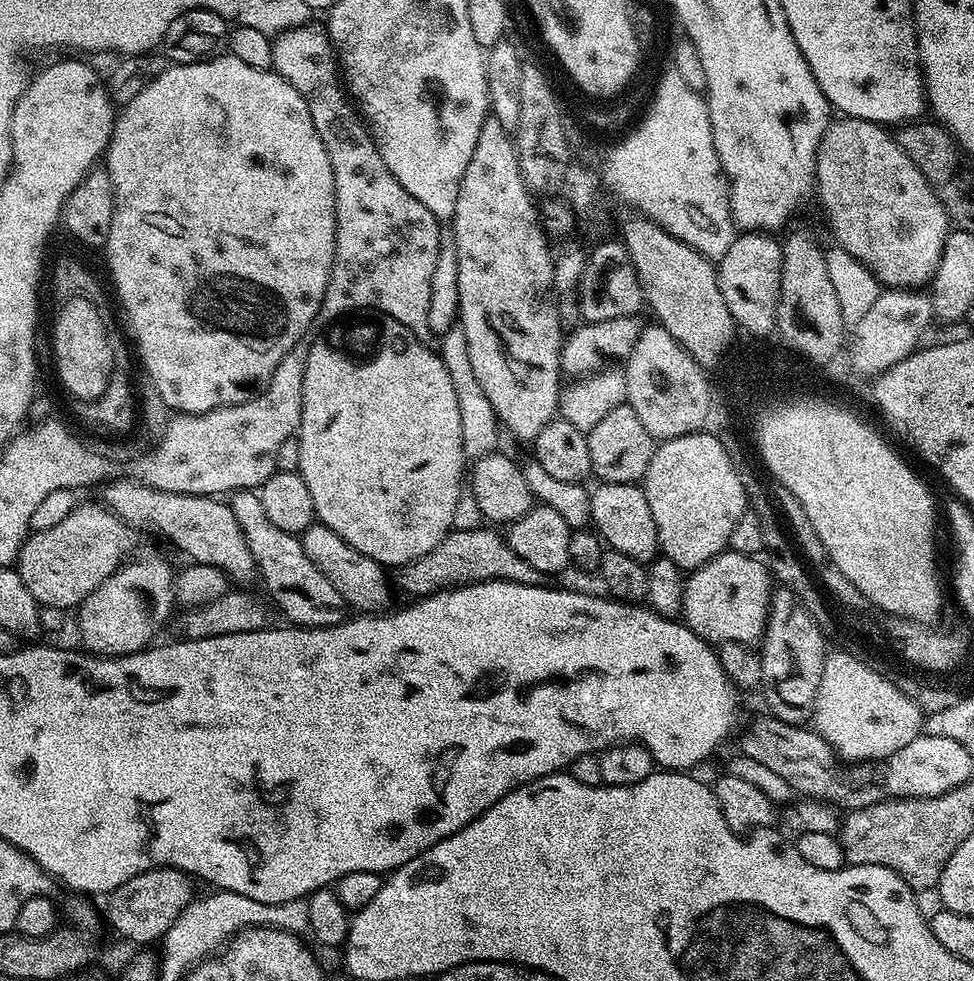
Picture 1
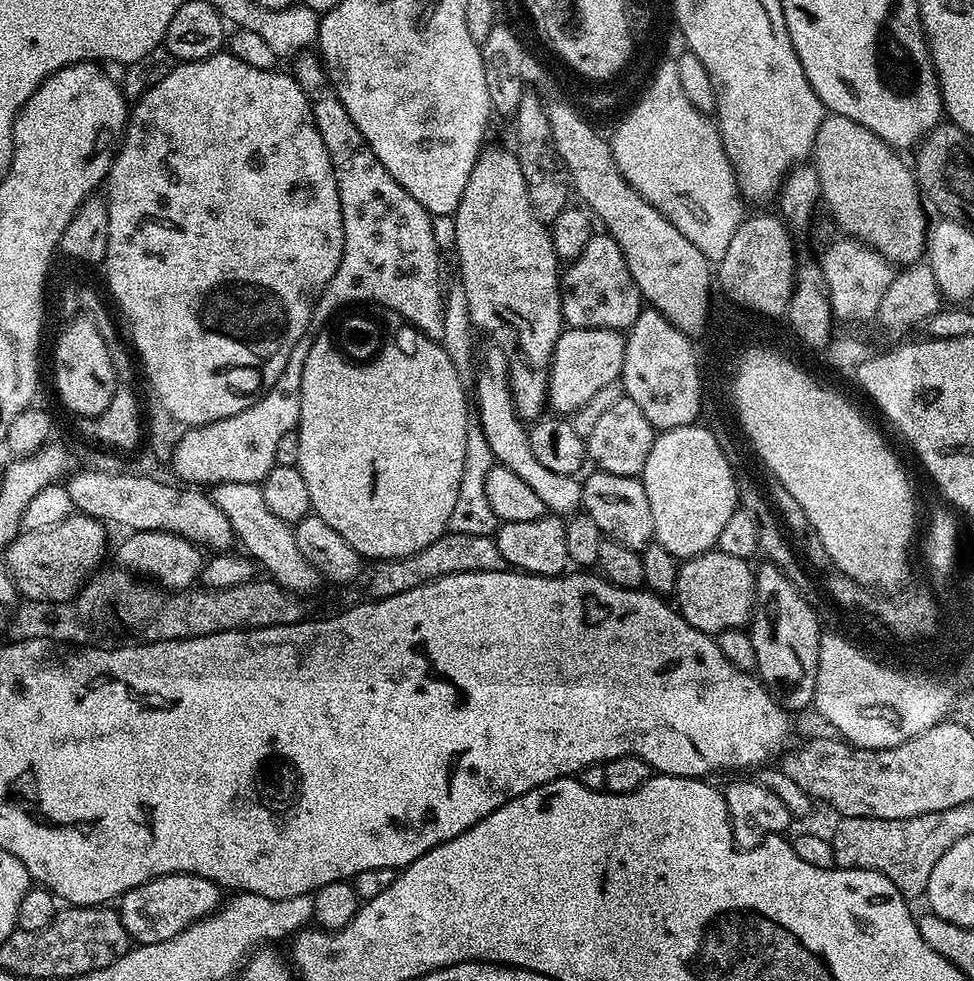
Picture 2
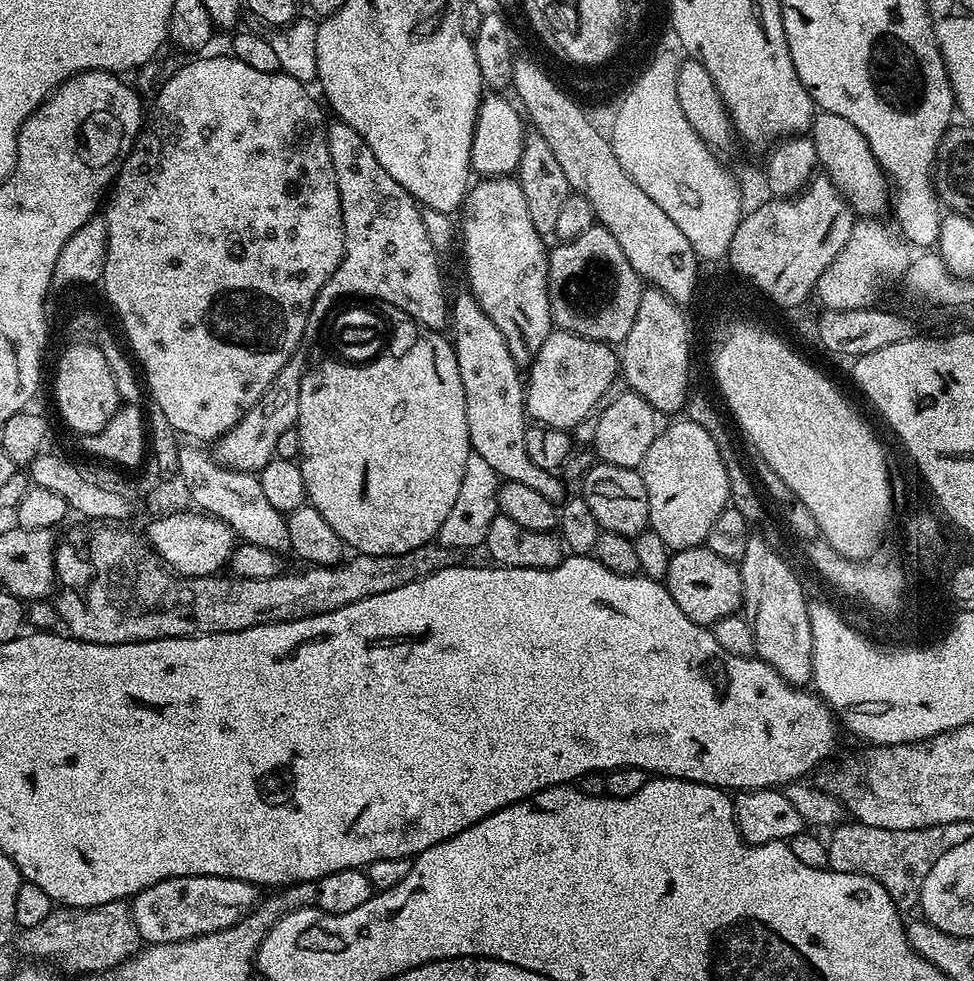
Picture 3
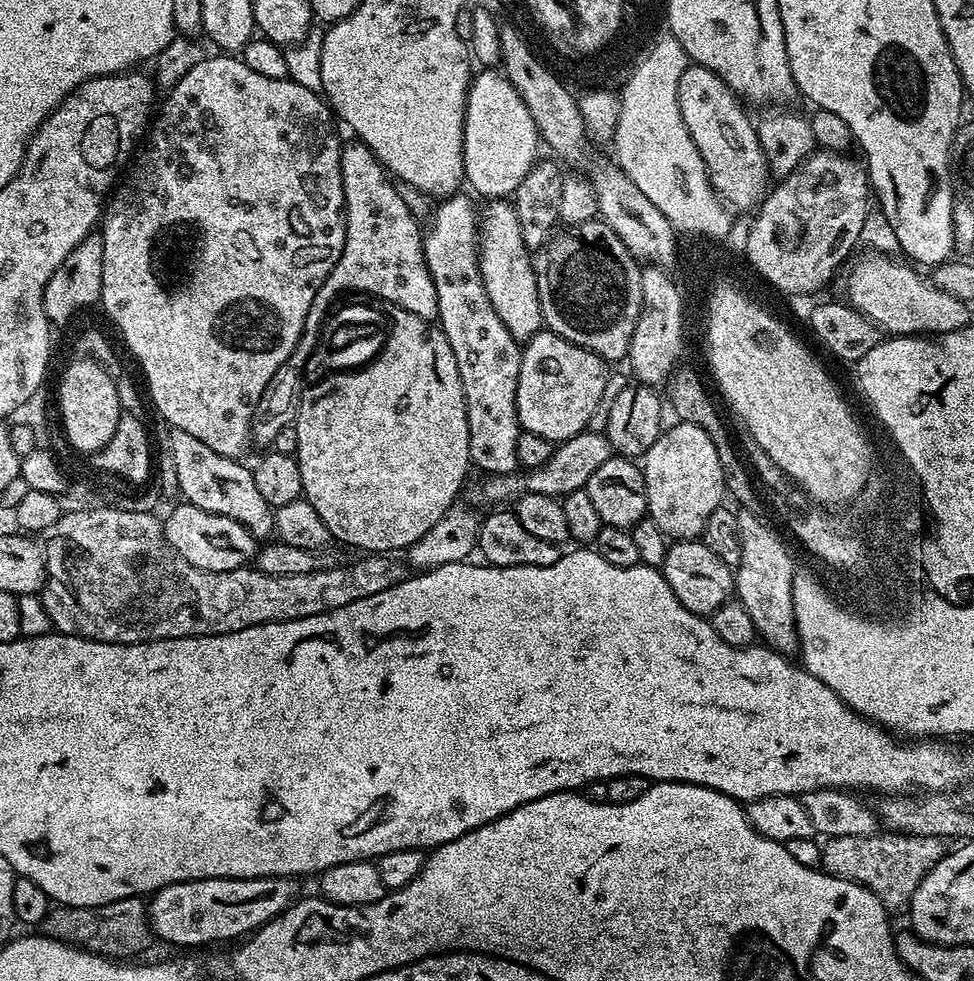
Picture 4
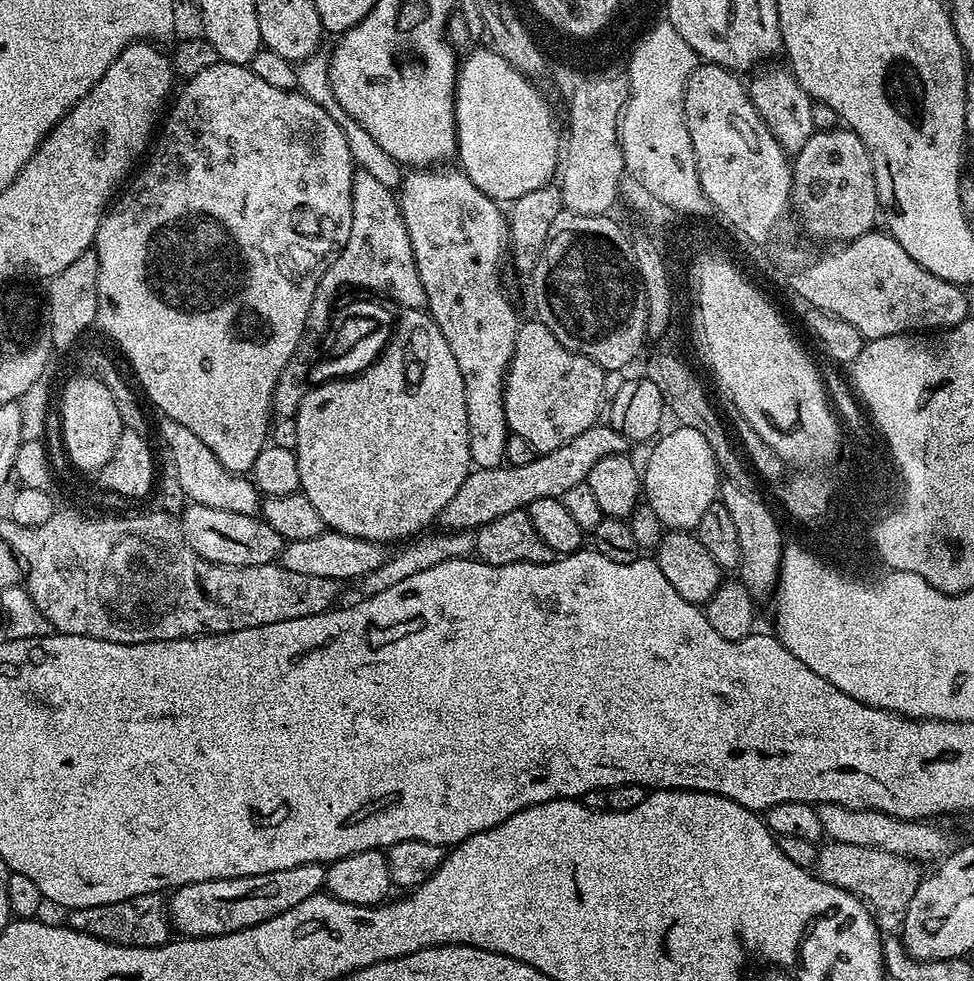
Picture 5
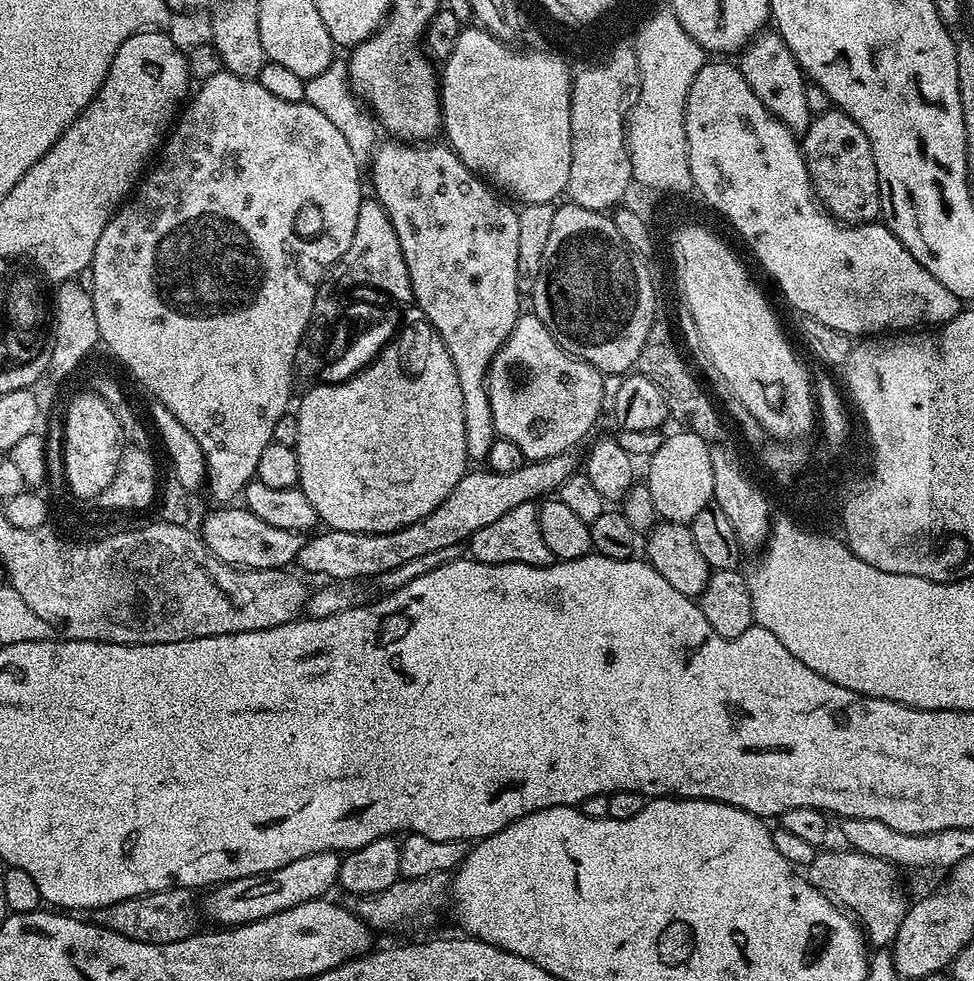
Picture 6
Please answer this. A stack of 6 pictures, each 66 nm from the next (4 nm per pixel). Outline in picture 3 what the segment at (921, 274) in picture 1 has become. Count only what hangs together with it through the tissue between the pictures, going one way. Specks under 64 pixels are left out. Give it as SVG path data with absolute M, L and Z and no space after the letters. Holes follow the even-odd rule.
M817 111L810 138L814 142L819 167L832 179L839 192L844 193L853 213L857 217L883 217L883 212L890 208L890 181L874 158L870 142L862 138L862 130L858 130L854 122L846 122L842 114Z

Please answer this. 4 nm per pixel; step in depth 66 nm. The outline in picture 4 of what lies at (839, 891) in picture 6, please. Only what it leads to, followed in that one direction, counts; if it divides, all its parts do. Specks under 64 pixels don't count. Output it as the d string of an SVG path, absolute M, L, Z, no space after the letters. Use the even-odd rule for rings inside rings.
M877 834L874 836L863 836L862 838L828 838L823 841L820 853L820 862L823 871L829 872L831 876L841 876L844 880L853 880L854 883L869 888L876 893L876 897L884 903L885 908L907 909L911 905L914 894L926 878L930 869L940 861L946 854L945 841L939 836L906 836L903 834Z

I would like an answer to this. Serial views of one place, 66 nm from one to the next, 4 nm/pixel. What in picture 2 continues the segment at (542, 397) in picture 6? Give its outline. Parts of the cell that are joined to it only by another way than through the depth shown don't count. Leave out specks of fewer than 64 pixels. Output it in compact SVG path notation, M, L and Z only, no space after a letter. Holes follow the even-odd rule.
M569 328L560 333L548 368L548 404L556 414L579 410L598 390L616 384L622 374L626 336L615 328Z

